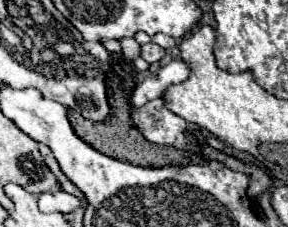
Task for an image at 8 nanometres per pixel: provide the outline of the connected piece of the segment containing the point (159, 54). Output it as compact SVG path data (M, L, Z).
M145 43L145 45L141 45L141 57L147 63L155 63L155 61L161 61L165 57L165 49L161 49L155 43Z

